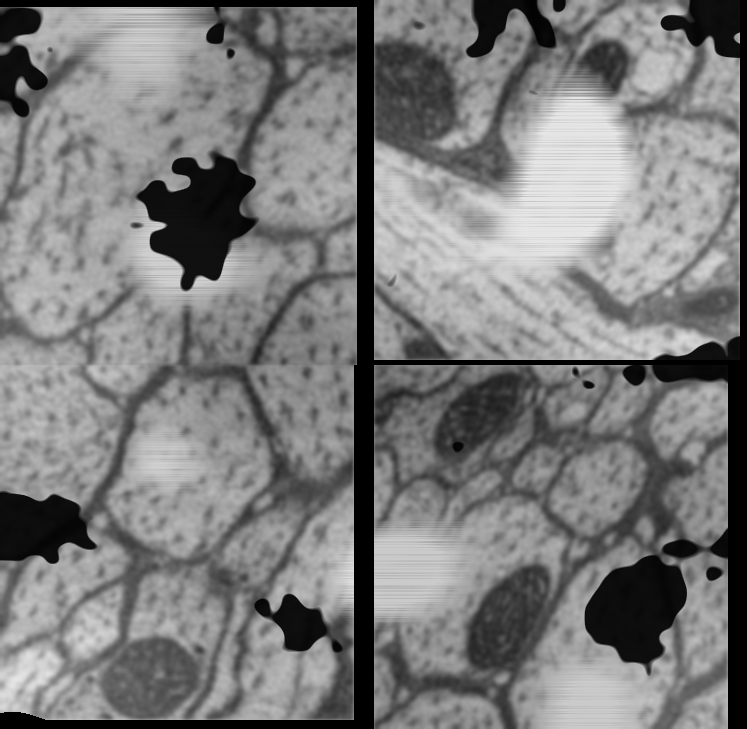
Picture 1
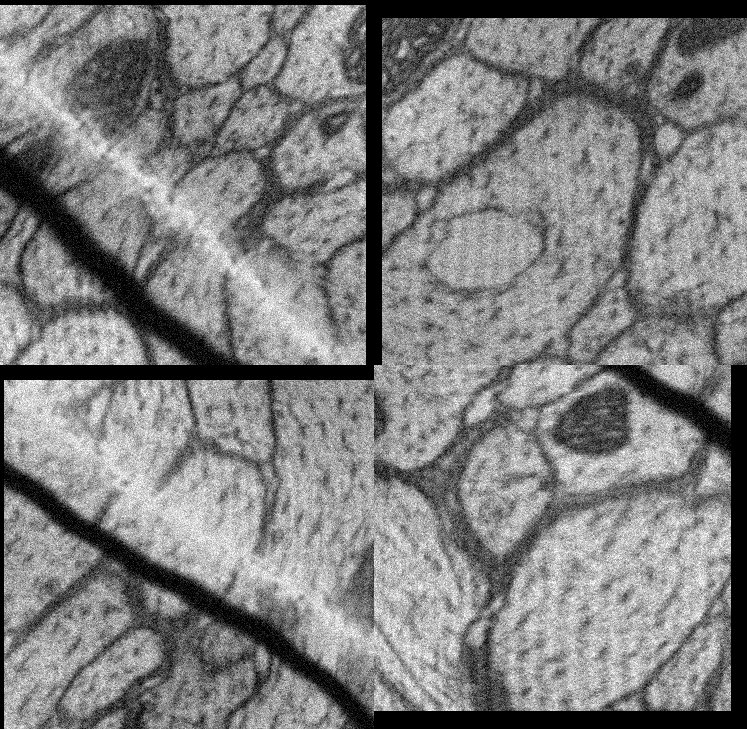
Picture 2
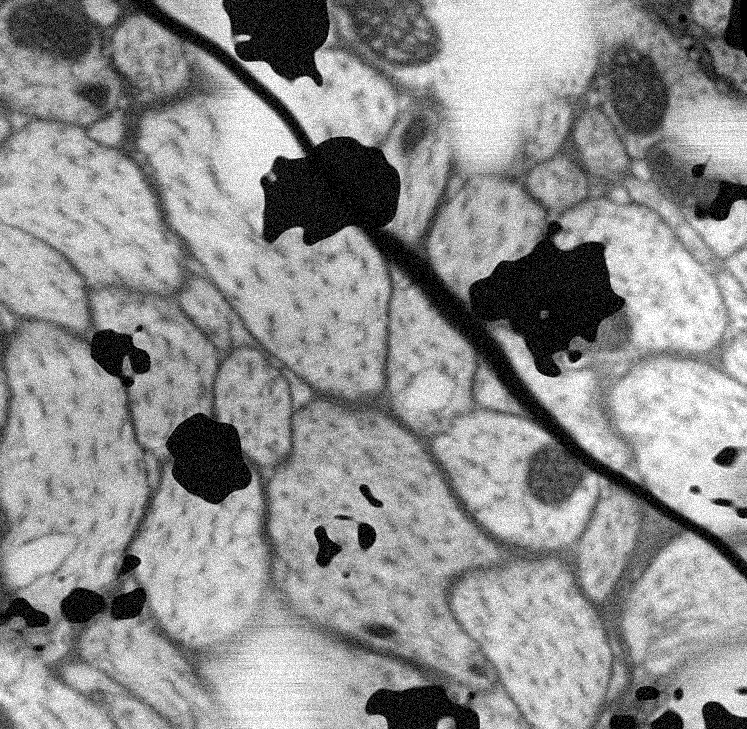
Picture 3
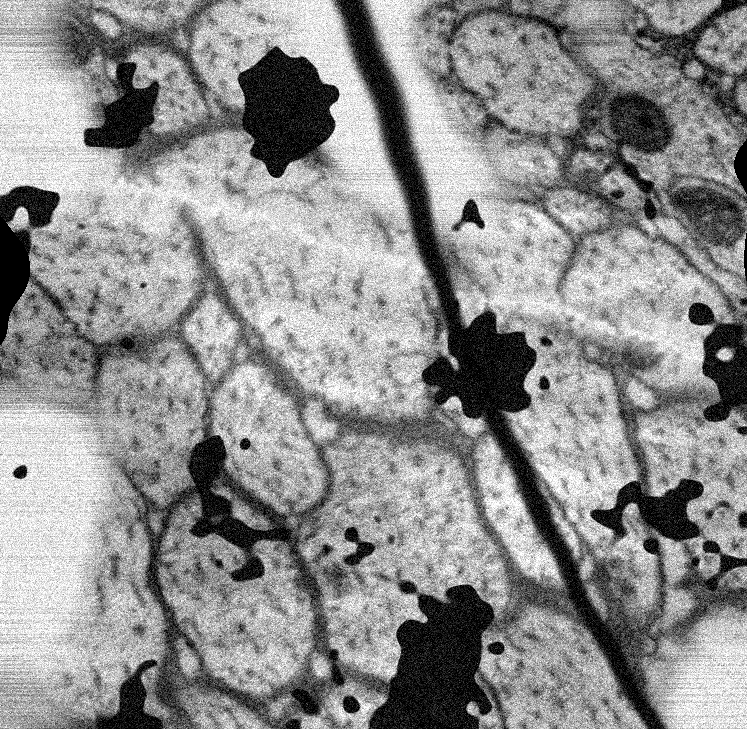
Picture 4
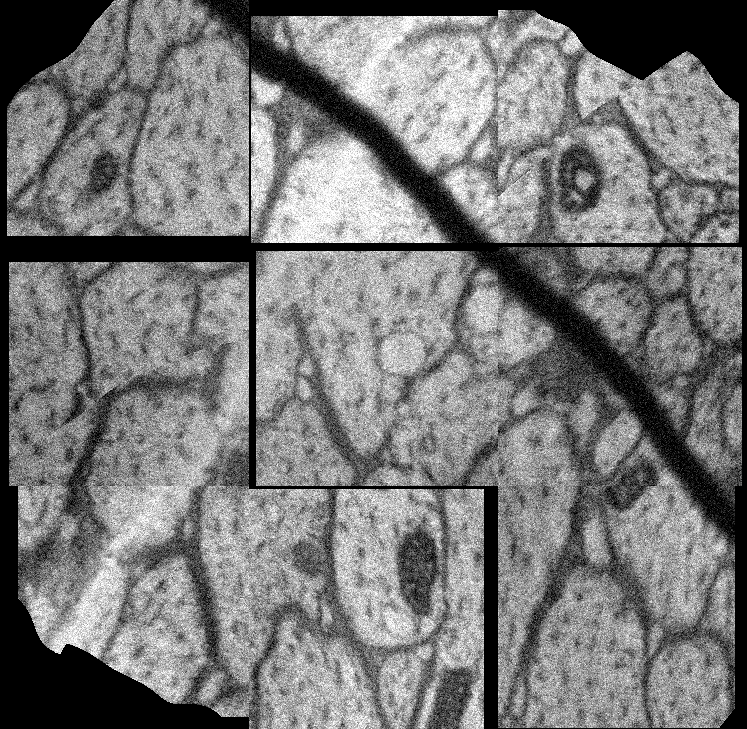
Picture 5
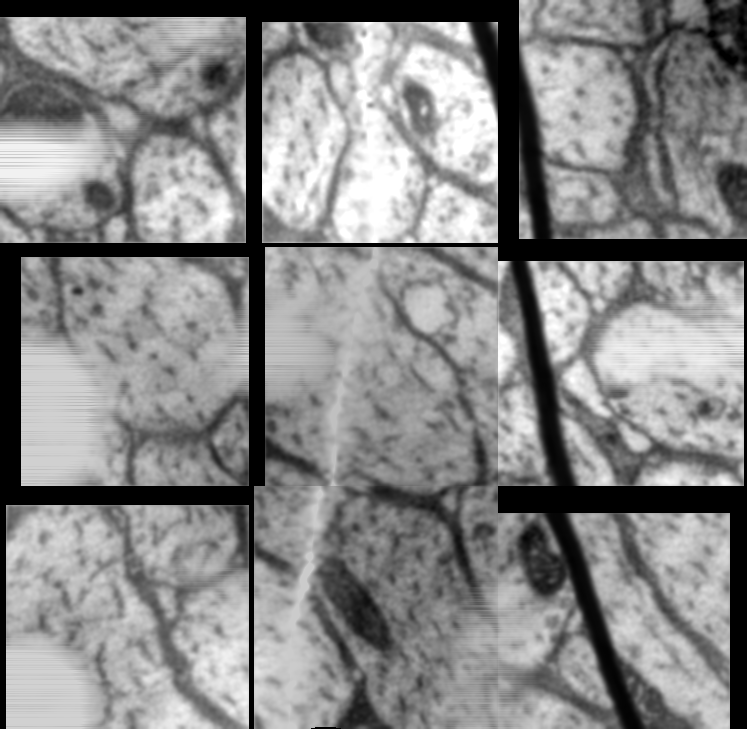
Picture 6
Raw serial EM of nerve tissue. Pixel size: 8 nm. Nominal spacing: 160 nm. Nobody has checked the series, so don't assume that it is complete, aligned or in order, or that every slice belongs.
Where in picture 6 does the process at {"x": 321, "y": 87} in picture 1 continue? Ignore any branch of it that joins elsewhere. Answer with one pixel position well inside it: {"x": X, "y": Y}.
{"x": 154, "y": 329}

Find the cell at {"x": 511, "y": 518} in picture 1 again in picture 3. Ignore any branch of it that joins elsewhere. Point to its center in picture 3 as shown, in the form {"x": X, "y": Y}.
{"x": 634, "y": 297}

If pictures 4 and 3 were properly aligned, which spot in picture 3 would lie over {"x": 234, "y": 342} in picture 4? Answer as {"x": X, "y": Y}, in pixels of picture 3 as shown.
{"x": 239, "y": 356}

